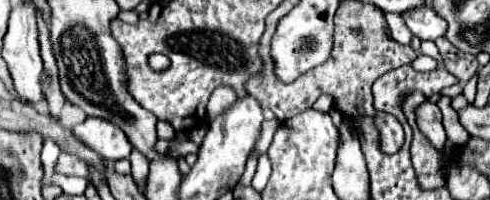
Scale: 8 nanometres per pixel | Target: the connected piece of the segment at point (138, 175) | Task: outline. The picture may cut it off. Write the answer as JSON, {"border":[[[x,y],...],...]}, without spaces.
{"border":[[[136,150],[130,154],[130,164],[132,164],[132,178],[136,182],[144,182],[144,176],[148,172],[148,160],[144,160],[144,156],[140,156]]]}

